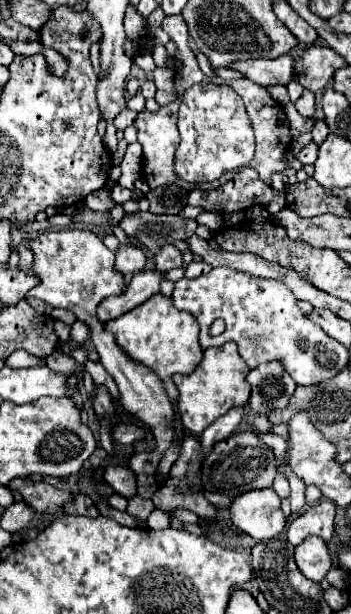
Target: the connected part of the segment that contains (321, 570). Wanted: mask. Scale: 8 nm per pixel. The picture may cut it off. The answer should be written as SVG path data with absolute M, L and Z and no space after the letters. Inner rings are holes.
M308 537L300 547L296 547L296 565L310 581L322 581L332 569L332 553L324 539Z

